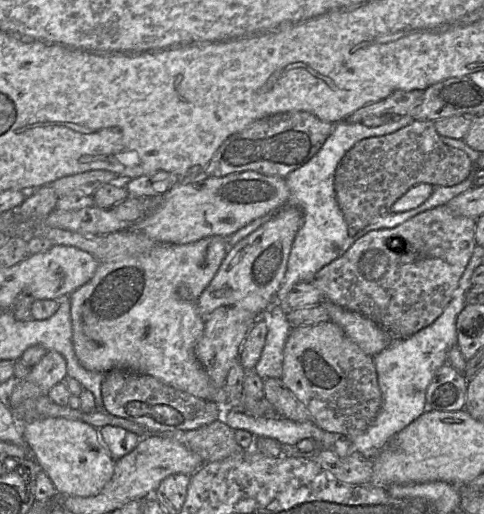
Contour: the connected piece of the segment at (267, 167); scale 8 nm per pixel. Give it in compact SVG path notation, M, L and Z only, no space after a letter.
M305 111L277 113L255 120L220 145L203 175L221 177L235 172L255 171L285 178L319 151L332 128L332 123L322 121Z

